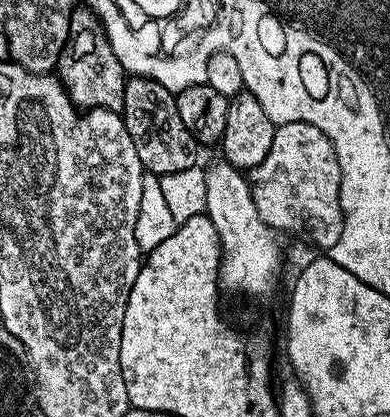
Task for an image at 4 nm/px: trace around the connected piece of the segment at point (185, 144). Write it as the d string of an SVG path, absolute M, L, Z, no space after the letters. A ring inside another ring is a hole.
M144 76L130 77L125 83L121 115L144 171L161 177L198 163L199 143L183 124L176 95L166 83Z

